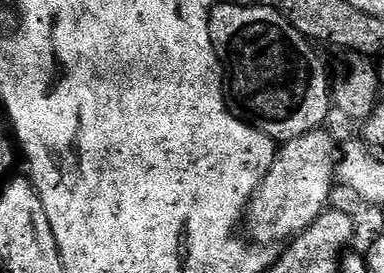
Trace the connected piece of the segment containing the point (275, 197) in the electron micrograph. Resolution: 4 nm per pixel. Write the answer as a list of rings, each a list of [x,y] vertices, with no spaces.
[[[318,128],[308,132],[304,137],[292,138],[283,142],[275,152],[272,169],[264,177],[264,181],[258,187],[258,192],[250,199],[250,206],[246,208],[244,216],[245,230],[250,230],[249,238],[255,244],[266,243],[285,244],[296,235],[308,229],[308,225],[315,223],[322,212],[327,210],[330,194],[336,184],[337,163],[340,158],[340,149],[333,137],[326,129]]]

